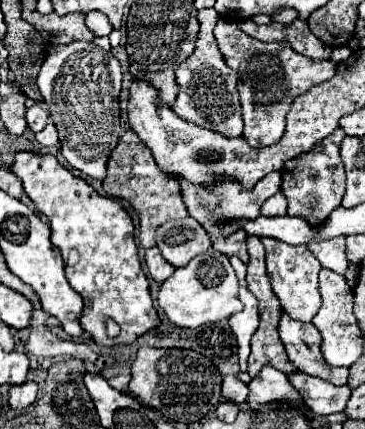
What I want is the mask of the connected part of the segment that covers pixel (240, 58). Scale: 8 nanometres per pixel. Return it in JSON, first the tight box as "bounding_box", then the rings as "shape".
{"bounding_box":[216,20,336,148],"shape":[[[218,20],[216,24],[216,40],[220,46],[220,52],[226,60],[226,64],[230,68],[238,68],[240,70],[240,80],[238,80],[238,90],[240,90],[240,104],[242,104],[242,118],[244,118],[244,138],[252,148],[266,148],[270,144],[276,144],[282,134],[284,134],[284,120],[286,114],[290,110],[292,100],[302,94],[304,90],[322,84],[326,80],[330,80],[336,72],[336,64],[330,60],[312,60],[306,58],[298,52],[292,50],[292,46],[288,42],[258,42],[256,38],[250,38],[248,34],[244,34],[242,30],[238,30],[238,24],[234,20]]]}

